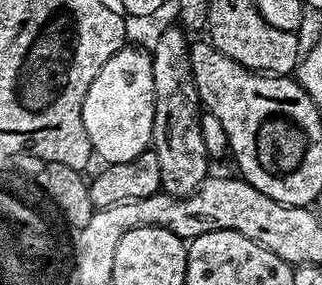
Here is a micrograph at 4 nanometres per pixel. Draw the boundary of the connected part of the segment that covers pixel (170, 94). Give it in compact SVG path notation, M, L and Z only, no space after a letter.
M173 24L151 46L155 94L151 148L160 163L161 190L175 199L191 196L204 183L211 170L211 157L205 149L204 135L201 133L203 114L193 82L189 52L188 35L184 29Z

